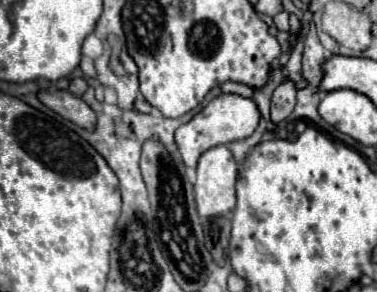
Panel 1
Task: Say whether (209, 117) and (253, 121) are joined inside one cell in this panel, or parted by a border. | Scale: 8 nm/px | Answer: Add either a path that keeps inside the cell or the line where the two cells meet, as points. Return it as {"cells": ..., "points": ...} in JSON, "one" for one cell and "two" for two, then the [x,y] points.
{"cells":"one","points":[[231,121]]}

